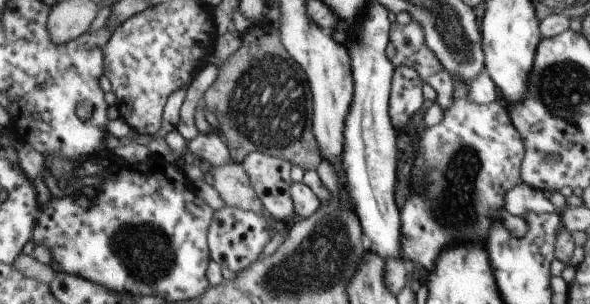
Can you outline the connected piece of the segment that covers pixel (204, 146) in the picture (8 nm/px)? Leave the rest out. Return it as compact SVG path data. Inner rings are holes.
M220 132L198 134L194 140L188 142L188 150L192 156L198 156L198 158L204 158L206 162L210 162L212 168L226 166L232 160L230 150Z

